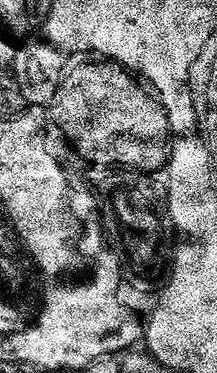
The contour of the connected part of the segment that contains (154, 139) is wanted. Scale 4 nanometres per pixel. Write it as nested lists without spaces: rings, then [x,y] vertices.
[[[80,61],[77,67],[69,66],[60,79],[54,97],[47,104],[47,111],[56,111],[60,127],[76,139],[76,147],[88,155],[88,159],[100,159],[100,163],[132,163],[132,167],[152,167],[159,172],[168,166],[170,132],[168,114],[159,98],[133,72],[111,61]]]

